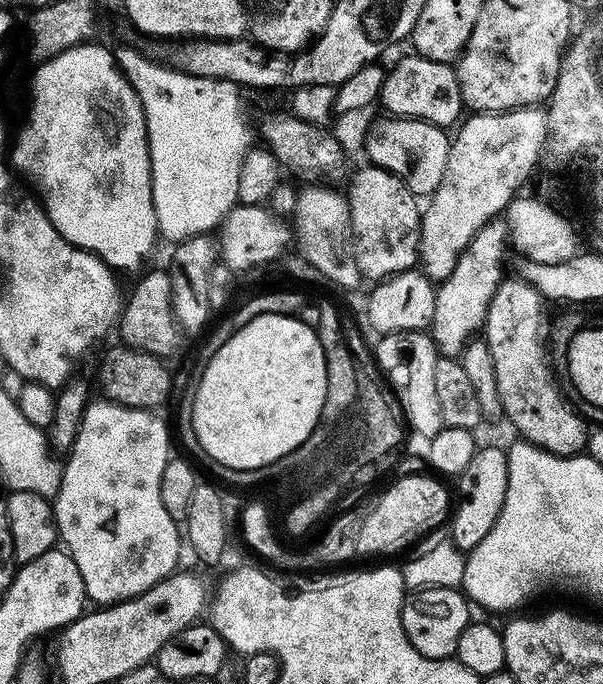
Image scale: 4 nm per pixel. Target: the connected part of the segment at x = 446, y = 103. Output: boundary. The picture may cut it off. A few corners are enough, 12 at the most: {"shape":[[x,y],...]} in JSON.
{"shape":[[415,54],[387,69],[387,115],[445,130],[465,111],[455,67]]}

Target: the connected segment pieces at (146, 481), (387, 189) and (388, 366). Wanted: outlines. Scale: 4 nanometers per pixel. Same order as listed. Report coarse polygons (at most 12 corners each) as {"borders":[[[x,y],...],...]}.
{"borders":[[[92,398],[51,501],[96,606],[177,571],[170,428]],[[367,166],[346,188],[358,270],[379,282],[420,258],[421,201]],[[431,335],[376,344],[399,411],[423,438],[443,428]]]}

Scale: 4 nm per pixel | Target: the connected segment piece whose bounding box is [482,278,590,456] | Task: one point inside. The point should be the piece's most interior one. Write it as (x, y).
(517, 329)

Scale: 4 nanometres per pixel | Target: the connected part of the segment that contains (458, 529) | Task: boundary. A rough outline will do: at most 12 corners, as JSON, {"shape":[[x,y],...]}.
{"shape":[[477,447],[455,484],[450,541],[467,554],[498,522],[505,449]]}

